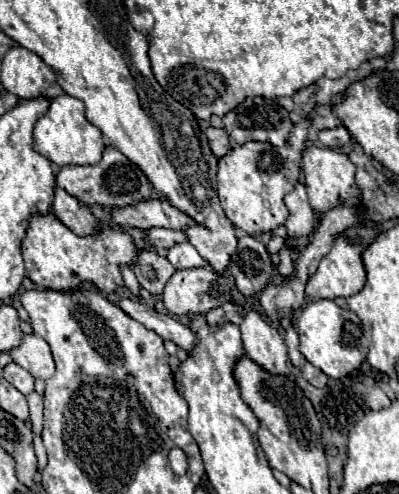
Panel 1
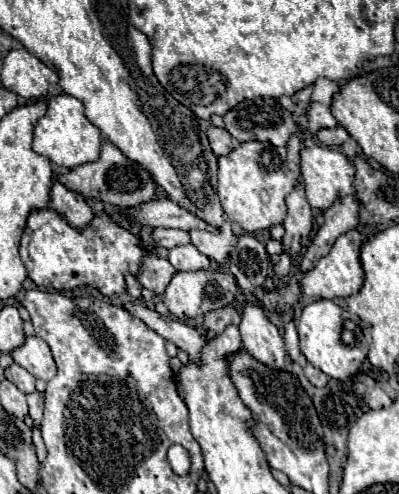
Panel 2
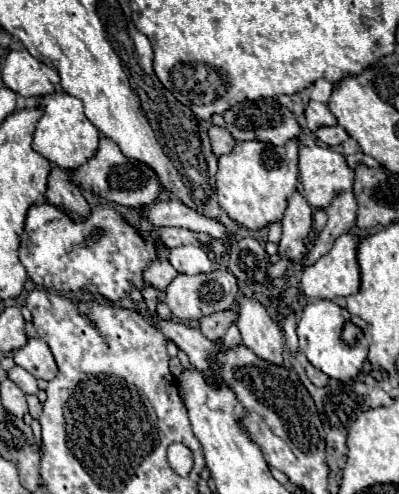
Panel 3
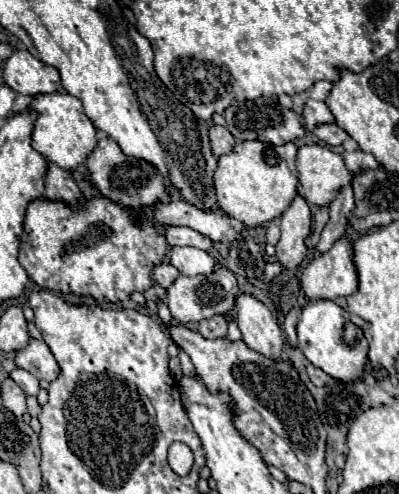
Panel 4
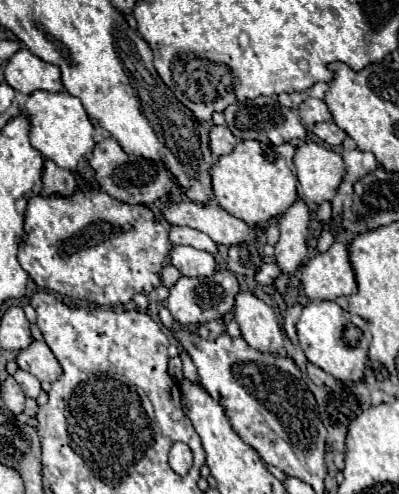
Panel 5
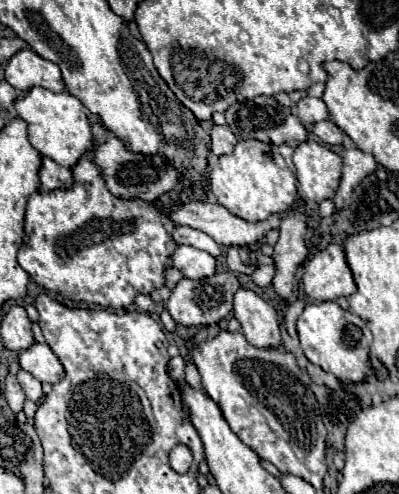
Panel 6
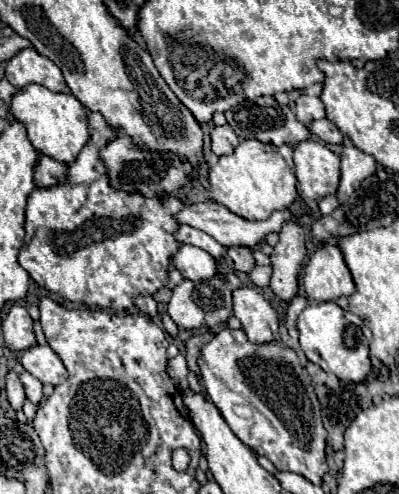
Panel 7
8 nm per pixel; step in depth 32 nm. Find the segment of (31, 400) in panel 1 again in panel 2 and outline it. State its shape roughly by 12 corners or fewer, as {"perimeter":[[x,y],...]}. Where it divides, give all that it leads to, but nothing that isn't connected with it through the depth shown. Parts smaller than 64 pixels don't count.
{"perimeter":[[40,394],[26,397],[29,415],[36,424],[42,420],[42,402]]}

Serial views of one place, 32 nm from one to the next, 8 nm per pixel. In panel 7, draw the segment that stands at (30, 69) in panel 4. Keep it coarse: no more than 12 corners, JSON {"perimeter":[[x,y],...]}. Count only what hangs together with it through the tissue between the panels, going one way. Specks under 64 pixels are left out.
{"perimeter":[[34,48],[20,50],[6,66],[16,88],[42,84],[68,92],[60,68]]}

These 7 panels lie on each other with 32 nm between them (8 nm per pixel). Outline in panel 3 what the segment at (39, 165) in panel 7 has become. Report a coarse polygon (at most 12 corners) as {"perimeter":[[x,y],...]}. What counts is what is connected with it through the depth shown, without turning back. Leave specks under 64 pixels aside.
{"perimeter":[[58,166],[50,170],[46,200],[76,220],[90,214],[80,188]]}

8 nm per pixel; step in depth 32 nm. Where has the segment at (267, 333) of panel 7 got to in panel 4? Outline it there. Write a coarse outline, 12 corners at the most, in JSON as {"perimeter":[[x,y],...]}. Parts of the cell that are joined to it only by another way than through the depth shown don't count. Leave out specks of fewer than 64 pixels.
{"perimeter":[[236,298],[236,322],[248,348],[280,360],[284,334],[270,308]]}

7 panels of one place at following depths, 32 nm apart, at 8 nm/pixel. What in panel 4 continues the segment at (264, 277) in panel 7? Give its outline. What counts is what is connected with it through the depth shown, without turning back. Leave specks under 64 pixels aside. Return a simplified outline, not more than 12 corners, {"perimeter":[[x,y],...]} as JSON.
{"perimeter":[[266,264],[260,282],[270,284],[282,274],[282,264]]}

